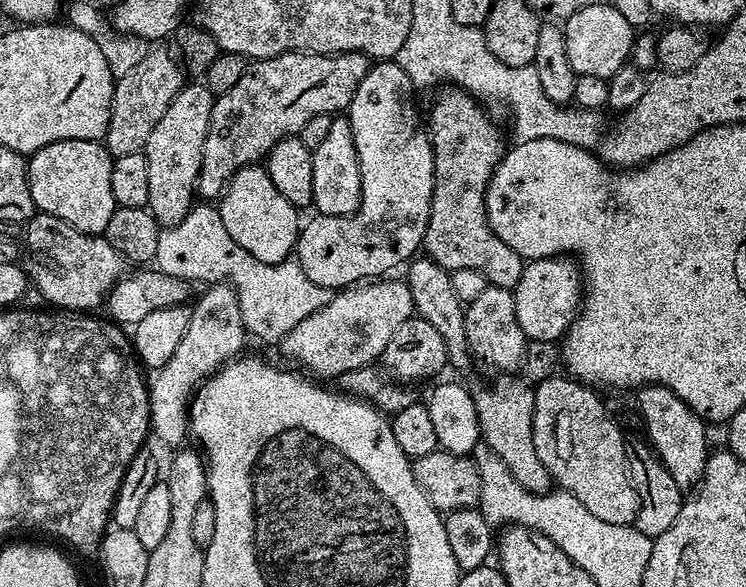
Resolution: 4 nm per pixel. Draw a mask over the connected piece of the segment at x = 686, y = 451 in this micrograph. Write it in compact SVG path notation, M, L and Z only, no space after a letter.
M664 384L647 385L635 393L635 398L643 420L643 431L648 432L649 442L656 447L655 455L660 463L670 470L670 478L678 482L680 491L685 494L699 488L710 455L704 417L686 406L686 402L682 402L682 398L678 398L678 394Z

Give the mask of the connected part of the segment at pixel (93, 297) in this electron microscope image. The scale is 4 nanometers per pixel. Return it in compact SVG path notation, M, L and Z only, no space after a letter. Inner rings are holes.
M37 212L31 220L27 221L24 232L24 260L22 267L33 289L40 291L40 296L50 303L56 304L57 309L69 312L87 313L105 303L108 291L116 285L117 280L126 272L126 261L119 256L105 240L103 235L91 236L82 230L74 230L70 222L62 222L62 218L54 218L45 212Z

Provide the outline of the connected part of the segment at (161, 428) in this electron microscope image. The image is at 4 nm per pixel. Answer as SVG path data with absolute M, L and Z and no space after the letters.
M213 284L191 305L190 326L182 334L182 342L174 350L170 362L155 369L148 388L150 428L164 444L180 444L190 432L190 401L197 388L208 377L219 372L225 364L237 359L245 351L246 333L238 294L229 284Z

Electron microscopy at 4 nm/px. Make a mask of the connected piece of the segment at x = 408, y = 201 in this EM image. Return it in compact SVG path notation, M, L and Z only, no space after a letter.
M395 59L382 60L373 63L368 69L366 78L358 82L358 90L354 90L354 98L346 109L346 118L350 122L350 130L354 134L354 146L358 150L360 159L360 173L362 174L362 194L360 195L360 208L352 216L321 216L316 219L316 272L314 268L314 279L323 288L333 290L343 289L345 286L355 285L365 278L380 278L395 268L396 263L401 266L407 265L421 251L426 226L430 222L430 210L432 209L432 191L436 185L436 155L432 153L432 137L426 127L425 121L420 120L420 112L416 109L416 104L412 101L414 85L412 79L402 70L402 66L397 64Z

